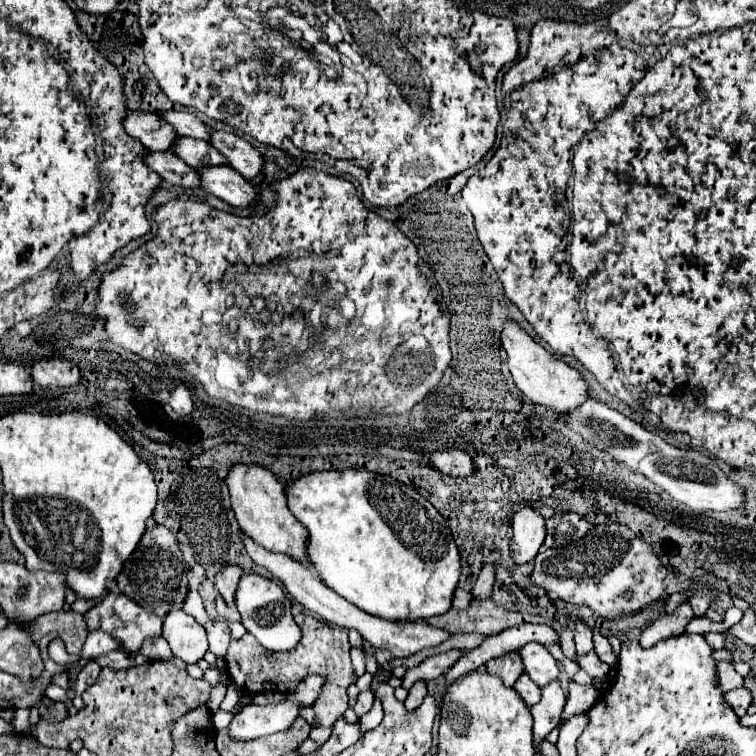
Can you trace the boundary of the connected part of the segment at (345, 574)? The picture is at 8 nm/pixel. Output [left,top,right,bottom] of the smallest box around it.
[284,469,460,621]

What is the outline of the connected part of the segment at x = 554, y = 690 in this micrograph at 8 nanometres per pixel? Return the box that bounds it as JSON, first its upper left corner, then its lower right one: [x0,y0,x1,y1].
[530,681,566,741]

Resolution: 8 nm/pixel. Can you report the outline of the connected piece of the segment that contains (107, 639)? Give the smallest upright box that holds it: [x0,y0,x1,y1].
[82,630,122,659]

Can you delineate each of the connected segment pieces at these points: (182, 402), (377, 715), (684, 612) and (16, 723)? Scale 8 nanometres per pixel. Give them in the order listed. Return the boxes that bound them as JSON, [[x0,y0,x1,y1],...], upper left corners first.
[[170,385,192,415],[360,696,384,733],[640,603,694,647],[12,709,31,733]]

